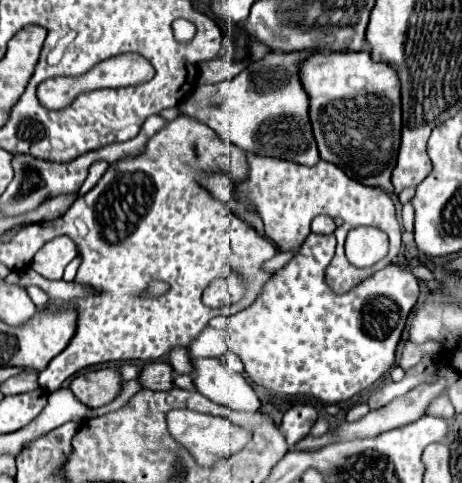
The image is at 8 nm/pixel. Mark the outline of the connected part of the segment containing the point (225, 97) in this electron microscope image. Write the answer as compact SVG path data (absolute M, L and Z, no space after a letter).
M276 51L262 61L252 63L234 79L218 83L214 87L216 95L210 97L214 99L214 105L224 111L224 117L218 121L222 129L216 131L216 135L246 153L286 159L300 165L316 165L320 155L308 119L308 95L298 79L298 63L310 53L312 51Z

